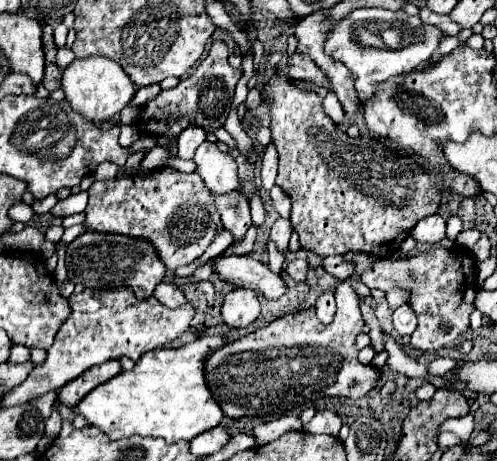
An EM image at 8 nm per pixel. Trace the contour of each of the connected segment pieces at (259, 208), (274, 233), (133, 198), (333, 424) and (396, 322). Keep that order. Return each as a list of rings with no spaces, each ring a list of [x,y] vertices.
[[[253,192],[251,196],[251,216],[253,216],[253,224],[261,226],[265,220],[265,210],[263,210],[263,200],[257,192]]]
[[[279,218],[271,228],[271,240],[275,242],[279,252],[283,252],[283,254],[289,252],[289,248],[287,248],[289,246],[289,238],[291,238],[291,222]]]
[[[161,168],[151,176],[135,174],[93,182],[85,214],[85,224],[95,232],[115,232],[151,240],[155,248],[159,248],[159,256],[169,272],[199,258],[213,240],[215,230],[221,226],[201,176],[197,172],[185,174],[175,168]]]
[[[321,410],[307,424],[303,424],[303,430],[309,432],[309,434],[329,434],[329,436],[337,436],[341,424],[343,424],[343,420],[335,412]]]
[[[407,304],[399,306],[399,308],[393,312],[393,328],[395,328],[401,336],[409,336],[409,334],[413,334],[415,326],[417,326],[415,312],[413,312]]]

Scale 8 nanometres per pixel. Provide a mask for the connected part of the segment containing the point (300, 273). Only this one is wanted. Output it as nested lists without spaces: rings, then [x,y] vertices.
[[[297,258],[297,260],[289,262],[285,270],[289,272],[289,276],[291,276],[293,280],[297,280],[297,282],[299,282],[299,280],[305,280],[305,276],[307,276],[307,260]]]

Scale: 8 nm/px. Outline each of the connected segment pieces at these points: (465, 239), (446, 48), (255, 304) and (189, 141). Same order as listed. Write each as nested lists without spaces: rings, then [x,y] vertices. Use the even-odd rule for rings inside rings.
[[[463,230],[463,232],[457,236],[456,244],[459,244],[461,248],[470,250],[477,240],[479,240],[480,236],[481,232],[479,232],[479,230]]]
[[[445,34],[443,36],[443,40],[439,42],[439,48],[437,48],[437,52],[435,54],[441,54],[441,56],[445,56],[445,54],[449,54],[455,46],[459,44],[459,40],[455,38],[455,36],[449,36],[449,34]]]
[[[235,288],[225,296],[221,316],[223,322],[231,328],[245,328],[249,326],[261,312],[257,294],[247,288]]]
[[[189,126],[179,134],[179,150],[177,156],[191,160],[195,148],[205,140],[205,130],[201,126]]]

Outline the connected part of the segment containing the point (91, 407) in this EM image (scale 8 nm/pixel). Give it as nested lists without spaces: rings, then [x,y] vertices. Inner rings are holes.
[[[211,336],[211,338],[197,338],[191,344],[185,344],[181,348],[159,348],[145,352],[129,372],[119,372],[111,380],[95,386],[77,406],[71,410],[75,414],[85,416],[87,424],[99,428],[109,440],[119,440],[125,436],[151,436],[151,438],[163,438],[167,444],[175,444],[179,440],[193,440],[197,434],[215,428],[223,412],[219,404],[213,400],[211,392],[207,390],[205,376],[203,376],[203,360],[207,354],[215,352],[225,344],[225,336]]]

